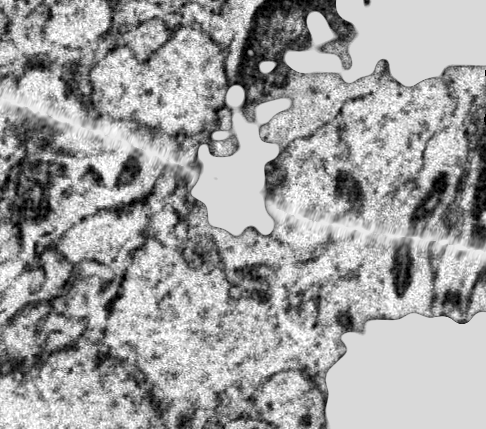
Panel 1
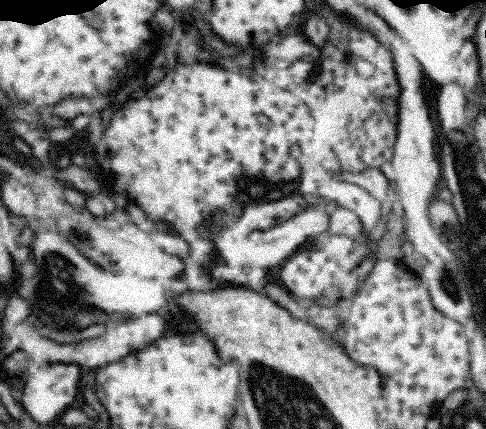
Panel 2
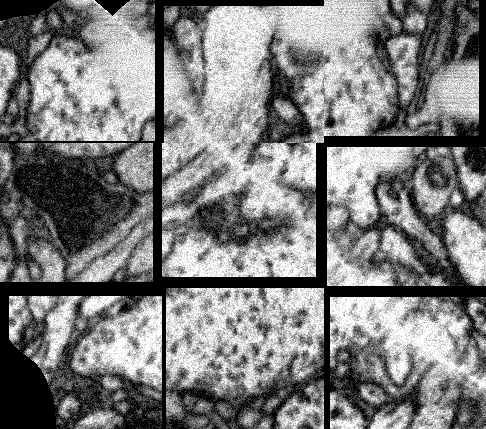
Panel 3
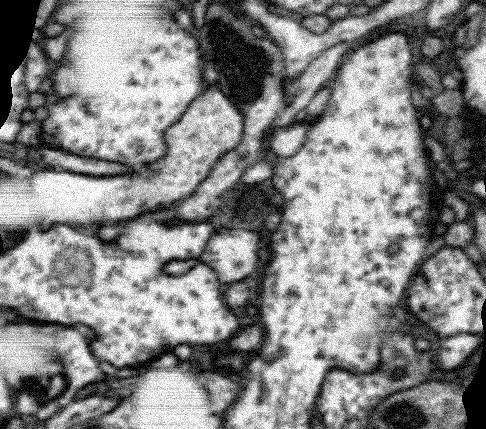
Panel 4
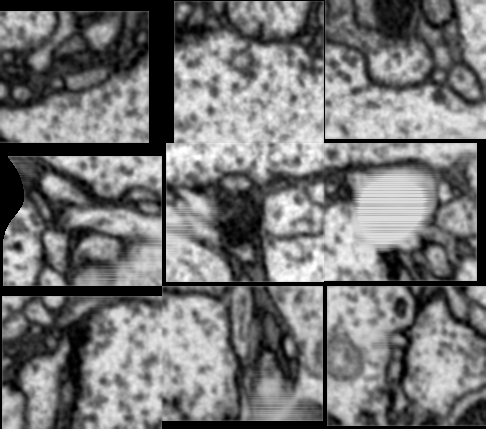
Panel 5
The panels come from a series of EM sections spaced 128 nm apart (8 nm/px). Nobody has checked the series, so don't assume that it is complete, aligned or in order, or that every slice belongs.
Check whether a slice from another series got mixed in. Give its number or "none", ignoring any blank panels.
none

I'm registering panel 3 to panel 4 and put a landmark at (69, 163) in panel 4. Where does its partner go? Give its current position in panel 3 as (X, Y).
(199, 51)

